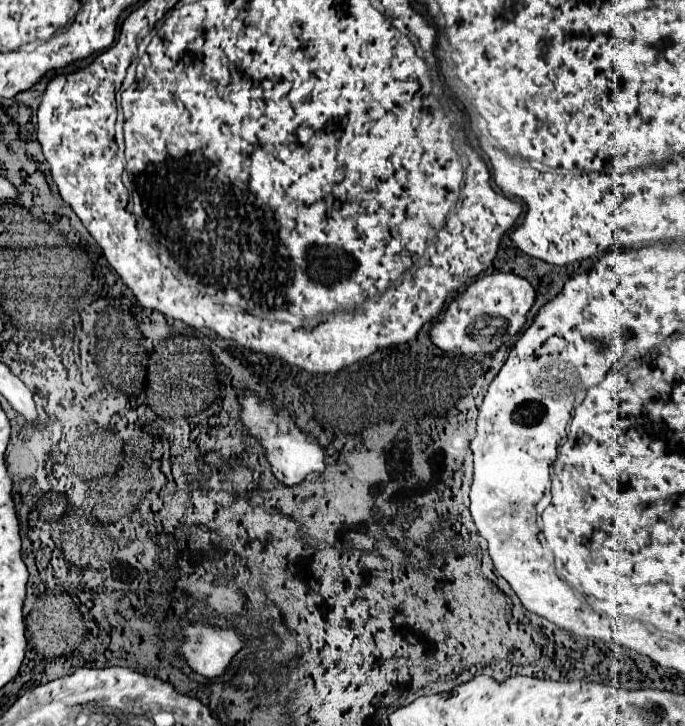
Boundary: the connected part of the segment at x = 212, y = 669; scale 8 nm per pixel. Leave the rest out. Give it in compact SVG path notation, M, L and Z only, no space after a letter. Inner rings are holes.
M186 624L184 636L188 642L182 644L178 652L188 660L192 670L206 678L222 674L232 656L244 646L244 640L234 630L224 630L220 626Z

